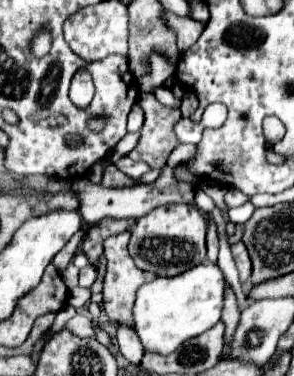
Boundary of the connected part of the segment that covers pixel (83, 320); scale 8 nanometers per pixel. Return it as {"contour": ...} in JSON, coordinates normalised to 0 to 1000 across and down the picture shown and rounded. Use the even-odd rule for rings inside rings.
{"contour":[[[259,835],[231,862],[224,862],[231,878],[245,878],[259,894],[272,899],[320,899],[320,878],[313,878],[313,856],[299,840],[286,835]]]}

